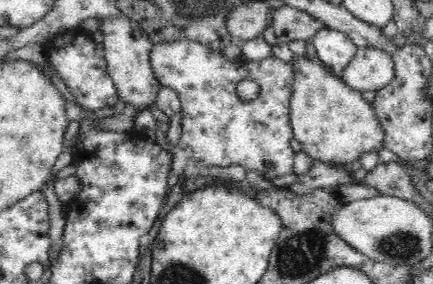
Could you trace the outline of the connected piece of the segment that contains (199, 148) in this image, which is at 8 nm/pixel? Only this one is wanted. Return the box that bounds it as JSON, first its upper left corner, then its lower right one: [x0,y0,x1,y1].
[149,39,295,179]

